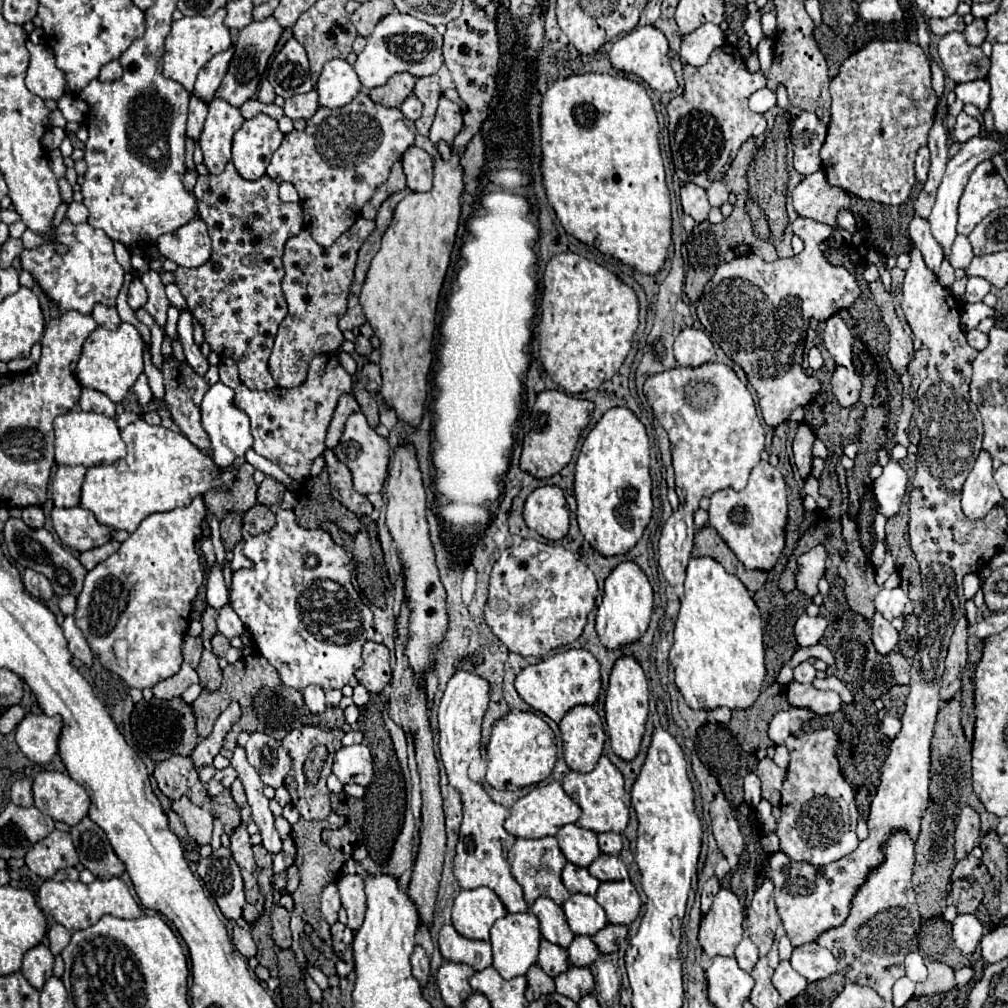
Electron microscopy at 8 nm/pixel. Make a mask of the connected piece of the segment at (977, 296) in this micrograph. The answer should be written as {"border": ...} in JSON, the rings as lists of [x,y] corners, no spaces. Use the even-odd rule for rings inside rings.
{"border":[[[968,276],[968,284],[966,284],[966,302],[980,302],[988,292],[990,292],[992,284],[984,278],[978,276]]]}

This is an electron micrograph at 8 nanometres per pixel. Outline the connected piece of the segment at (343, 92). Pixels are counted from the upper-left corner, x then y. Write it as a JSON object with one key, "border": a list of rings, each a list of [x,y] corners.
{"border":[[[342,58],[326,62],[316,84],[316,90],[320,94],[320,106],[326,108],[338,108],[348,104],[360,92],[360,88],[362,84],[354,68]]]}

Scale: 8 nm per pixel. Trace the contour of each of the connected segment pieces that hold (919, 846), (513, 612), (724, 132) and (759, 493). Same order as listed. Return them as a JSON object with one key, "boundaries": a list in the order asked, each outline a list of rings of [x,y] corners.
{"boundaries":[[[[952,698],[938,712],[934,738],[930,744],[930,754],[932,754],[930,802],[928,802],[928,810],[922,816],[920,838],[914,844],[916,864],[914,864],[912,884],[914,884],[914,892],[918,898],[922,918],[940,916],[946,910],[946,894],[950,888],[950,874],[956,866],[956,860],[954,860],[954,828],[956,828],[956,822],[954,822],[954,818],[960,812],[960,808],[970,806],[980,814],[980,822],[982,822],[980,832],[982,834],[996,830],[996,826],[1000,822],[998,816],[984,810],[982,802],[972,792],[970,750],[972,750],[972,744],[966,740],[964,730],[960,726],[960,700]]],[[[526,538],[520,546],[506,548],[496,560],[484,618],[492,634],[510,652],[544,656],[558,646],[574,642],[582,634],[596,596],[599,598],[594,574],[572,552],[558,544]]],[[[724,44],[724,46],[728,46],[728,54],[722,48],[716,48],[704,66],[690,66],[690,64],[684,66],[684,80],[686,80],[684,92],[682,92],[682,96],[670,100],[670,104],[668,104],[670,148],[672,148],[672,156],[674,156],[676,174],[682,182],[694,182],[702,188],[708,188],[714,180],[722,180],[732,158],[736,156],[736,150],[750,136],[760,136],[767,128],[766,121],[762,119],[760,121],[760,114],[756,114],[748,108],[748,98],[758,88],[766,86],[766,76],[762,72],[756,72],[756,74],[748,72],[738,48],[732,44]]],[[[760,462],[752,468],[748,486],[744,490],[724,488],[710,496],[710,526],[728,542],[746,570],[772,570],[784,550],[784,526],[788,518],[786,510],[786,484],[778,468],[770,462]]]]}

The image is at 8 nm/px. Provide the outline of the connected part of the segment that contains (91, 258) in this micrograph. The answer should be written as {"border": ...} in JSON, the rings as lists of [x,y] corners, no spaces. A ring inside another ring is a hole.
{"border":[[[64,218],[54,230],[52,242],[44,242],[32,250],[22,250],[20,260],[22,268],[32,274],[60,312],[76,310],[80,314],[90,314],[96,304],[114,308],[116,296],[124,284],[124,268],[116,262],[114,242],[102,230],[96,230],[90,224],[72,224],[68,218]],[[56,244],[64,244],[66,252],[60,254]]]}

